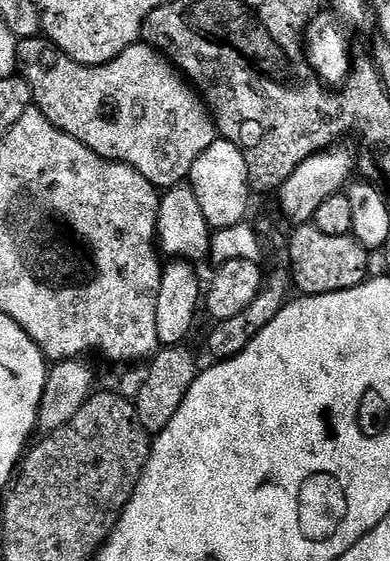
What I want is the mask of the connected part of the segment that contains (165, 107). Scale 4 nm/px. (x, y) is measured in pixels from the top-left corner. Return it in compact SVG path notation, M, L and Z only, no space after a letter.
M31 36L28 40L20 40L17 43L16 58L19 75L23 76L26 83L32 88L35 107L39 108L42 114L46 114L46 118L50 118L50 122L54 126L58 126L58 130L70 134L70 138L82 142L90 150L94 150L94 154L98 154L102 158L117 160L120 164L128 164L131 168L143 174L151 184L155 184L157 189L167 190L187 181L192 175L194 162L198 162L200 155L218 139L216 121L212 119L212 113L208 111L203 99L198 95L197 89L177 71L167 56L157 52L151 44L143 42L132 44L125 52L118 54L118 58L114 58L105 64L80 64L47 39L40 36Z

